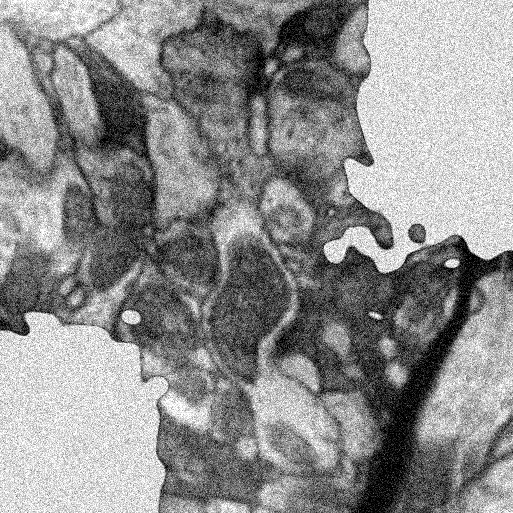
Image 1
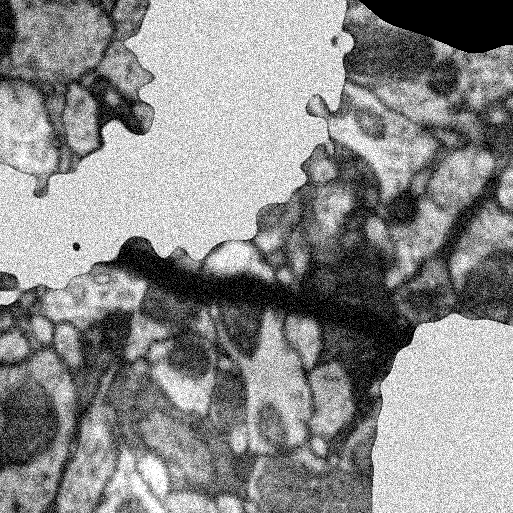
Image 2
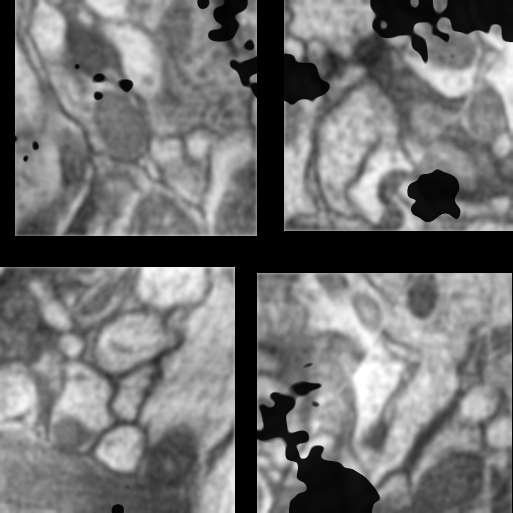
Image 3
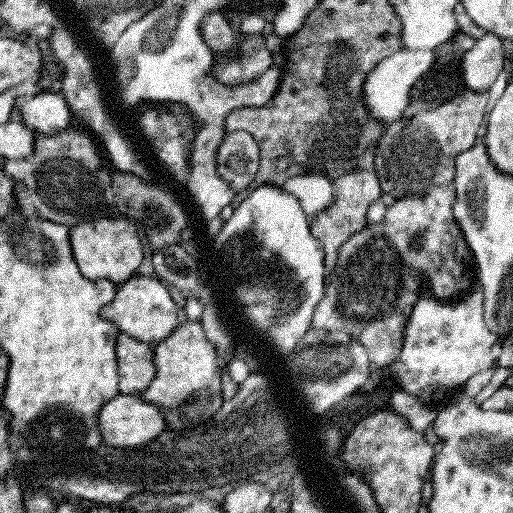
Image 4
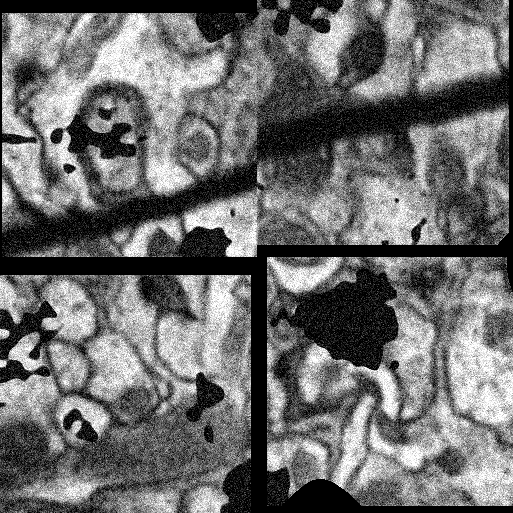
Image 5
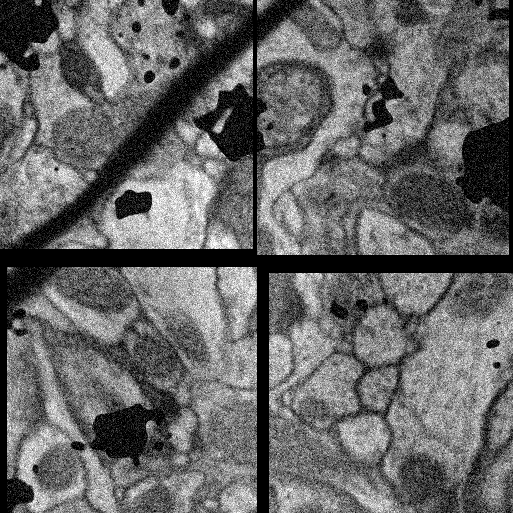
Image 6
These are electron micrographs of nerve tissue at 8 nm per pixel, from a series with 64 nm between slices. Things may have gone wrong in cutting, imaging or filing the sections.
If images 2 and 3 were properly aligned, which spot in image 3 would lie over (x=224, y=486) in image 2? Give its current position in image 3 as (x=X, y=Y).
(x=487, y=189)

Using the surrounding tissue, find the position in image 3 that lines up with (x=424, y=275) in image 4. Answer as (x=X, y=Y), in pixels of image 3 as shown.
(x=118, y=228)

